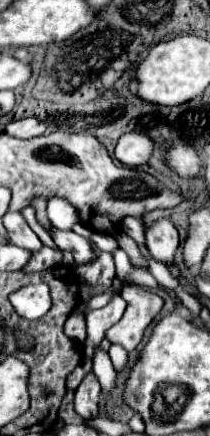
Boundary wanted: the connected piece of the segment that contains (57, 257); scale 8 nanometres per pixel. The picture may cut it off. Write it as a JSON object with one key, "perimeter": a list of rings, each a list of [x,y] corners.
{"perimeter":[[[44,247],[44,251],[38,251],[38,253],[34,253],[32,255],[32,259],[30,259],[30,263],[22,269],[22,271],[30,271],[30,273],[34,273],[34,271],[44,271],[44,269],[48,269],[48,267],[56,267],[56,265],[60,265],[62,263],[62,249],[50,249],[50,247]]]}

